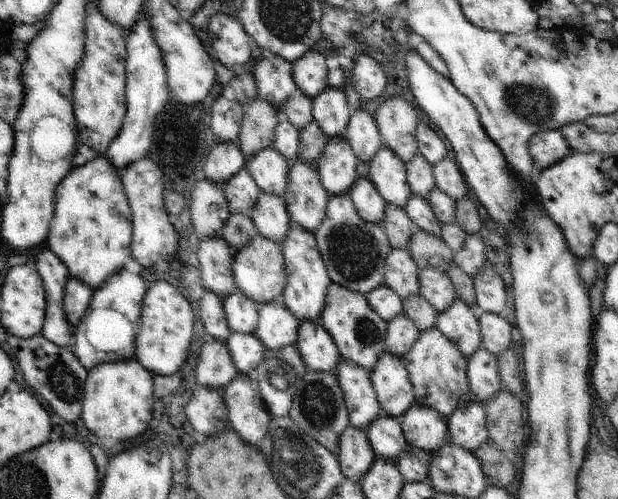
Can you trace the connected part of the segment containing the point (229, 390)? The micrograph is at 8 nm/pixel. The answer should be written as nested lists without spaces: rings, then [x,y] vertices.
[[[238,373],[229,382],[229,386],[226,386],[222,394],[228,410],[229,427],[236,430],[243,442],[253,444],[253,446],[259,446],[259,442],[263,440],[271,422],[271,416],[261,394],[259,394],[259,389],[259,382],[252,375]]]

